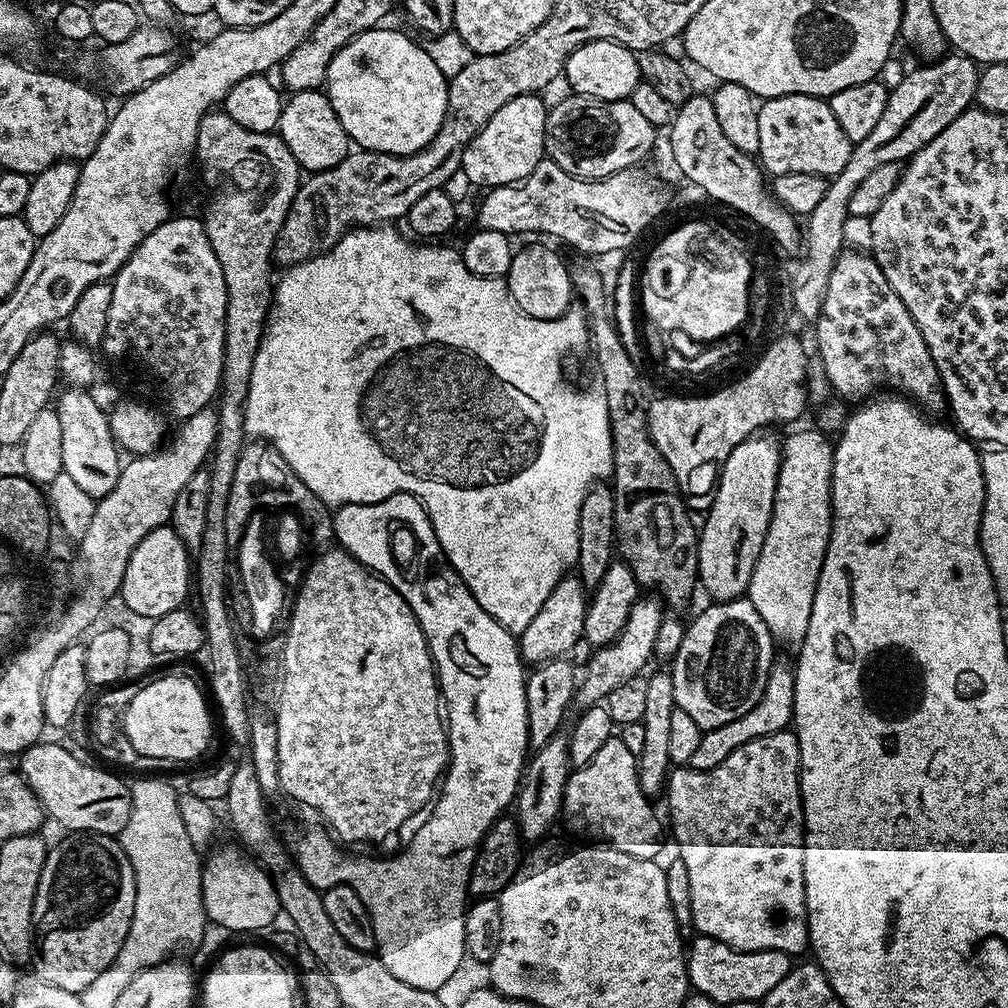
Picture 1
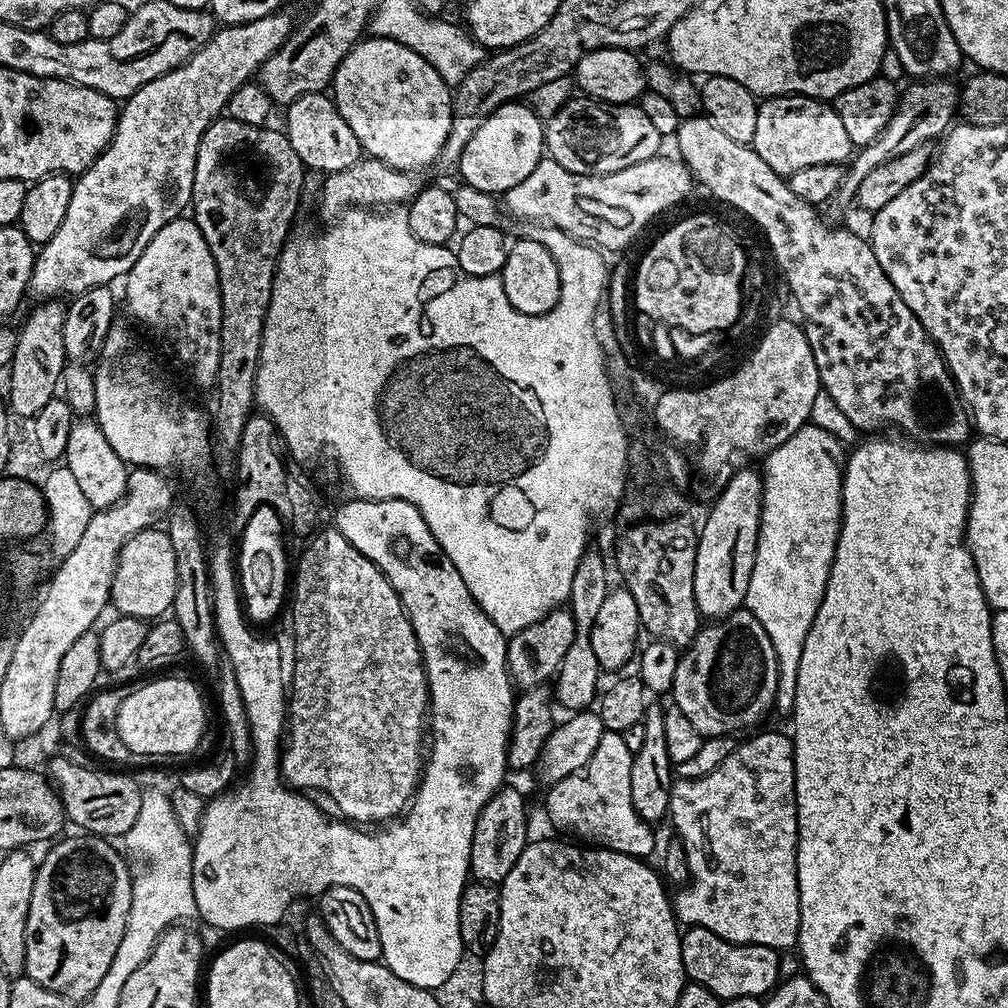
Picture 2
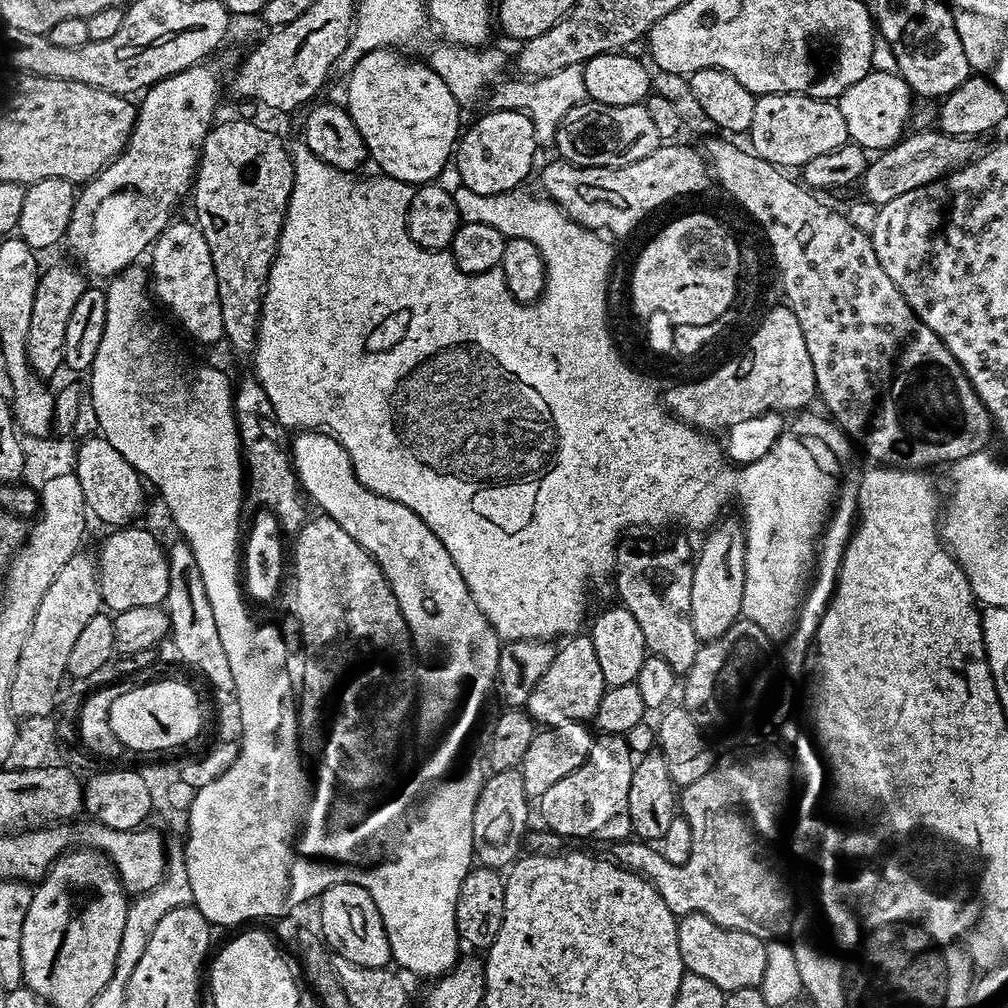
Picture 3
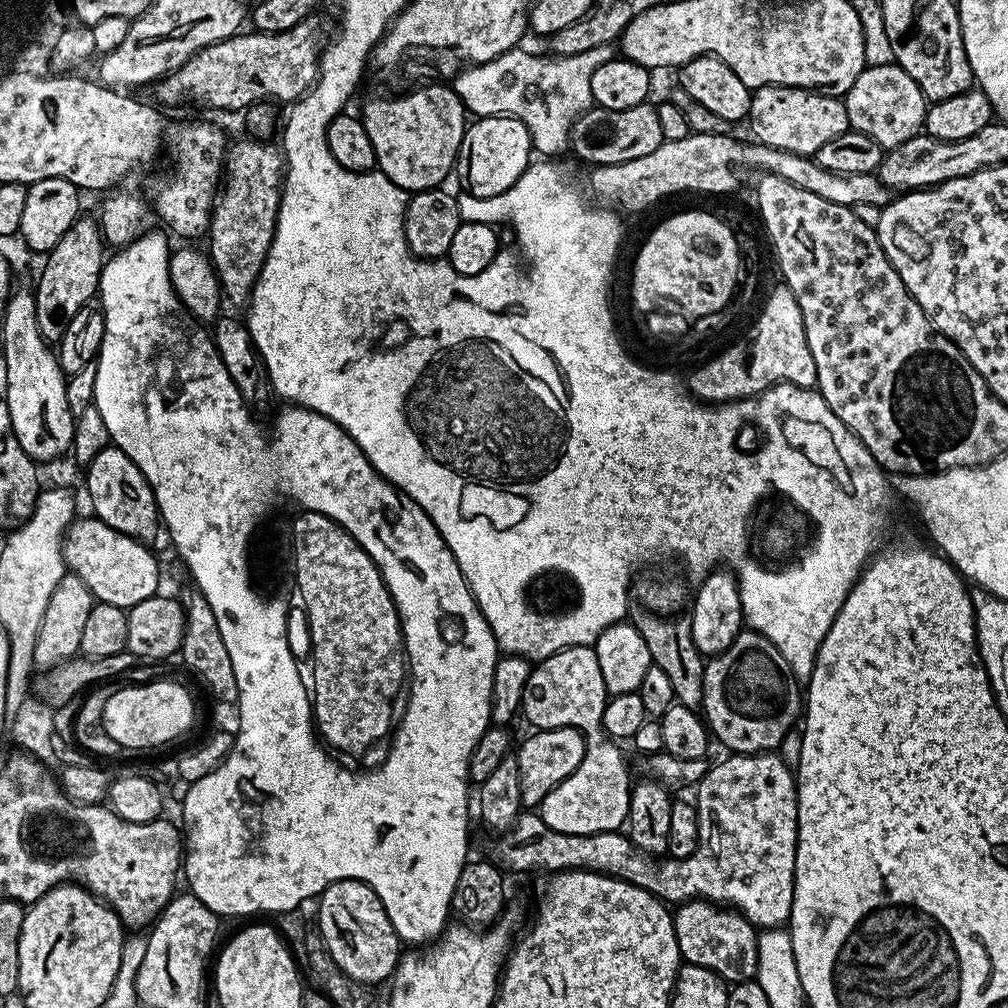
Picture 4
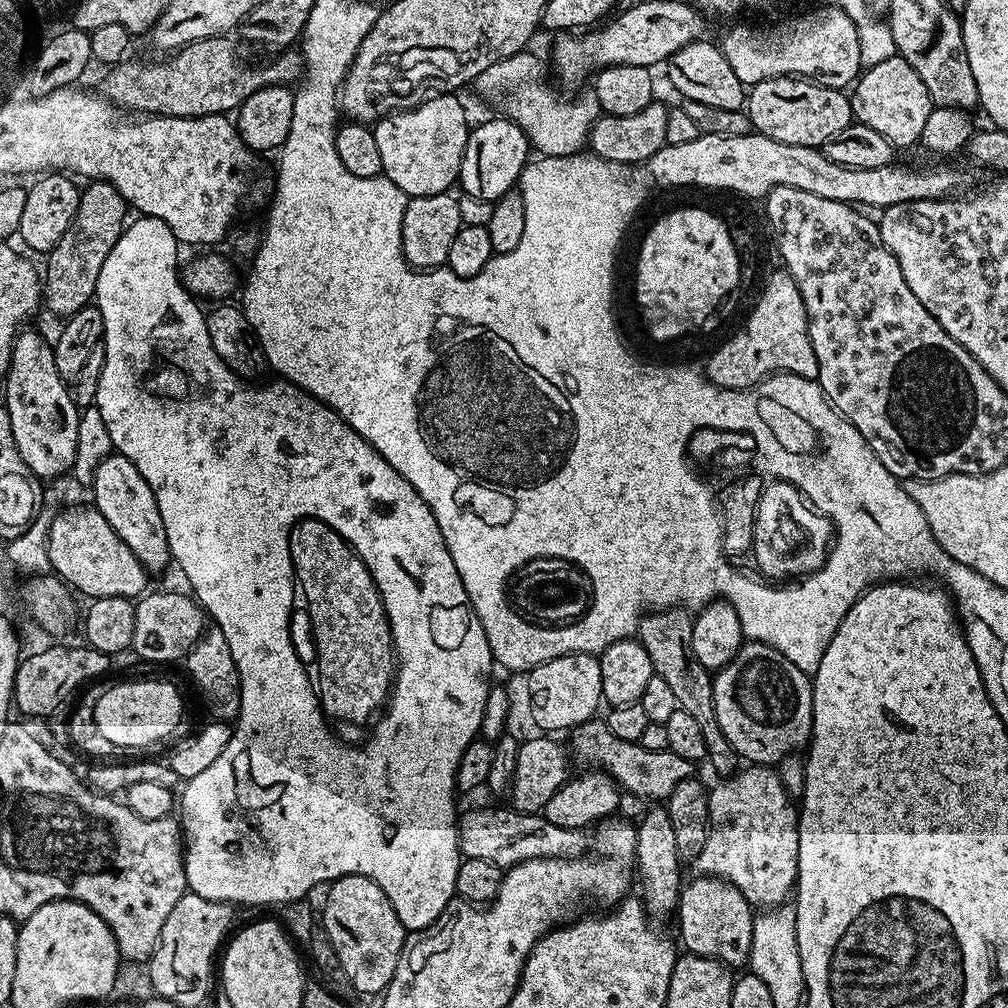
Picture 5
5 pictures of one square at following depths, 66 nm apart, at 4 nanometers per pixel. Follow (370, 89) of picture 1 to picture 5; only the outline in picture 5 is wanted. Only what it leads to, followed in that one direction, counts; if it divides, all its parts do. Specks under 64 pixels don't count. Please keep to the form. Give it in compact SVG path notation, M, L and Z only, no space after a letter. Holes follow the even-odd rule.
M441 94L433 100L417 104L414 108L393 112L391 116L381 116L375 121L372 133L378 142L378 150L382 153L382 173L410 198L446 192L453 187L451 184L457 183L462 166L462 154L466 150L470 131L468 116L464 113L458 97L456 94Z

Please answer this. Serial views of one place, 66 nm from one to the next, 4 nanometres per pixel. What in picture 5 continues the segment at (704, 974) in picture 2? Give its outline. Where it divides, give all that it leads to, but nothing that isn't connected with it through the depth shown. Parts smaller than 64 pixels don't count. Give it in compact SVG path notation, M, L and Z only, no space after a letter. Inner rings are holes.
M697 875L680 889L680 903L676 905L674 919L680 923L680 940L685 953L718 960L732 970L740 970L748 964L751 954L751 938L754 928L753 905L749 904L732 884L717 876Z

